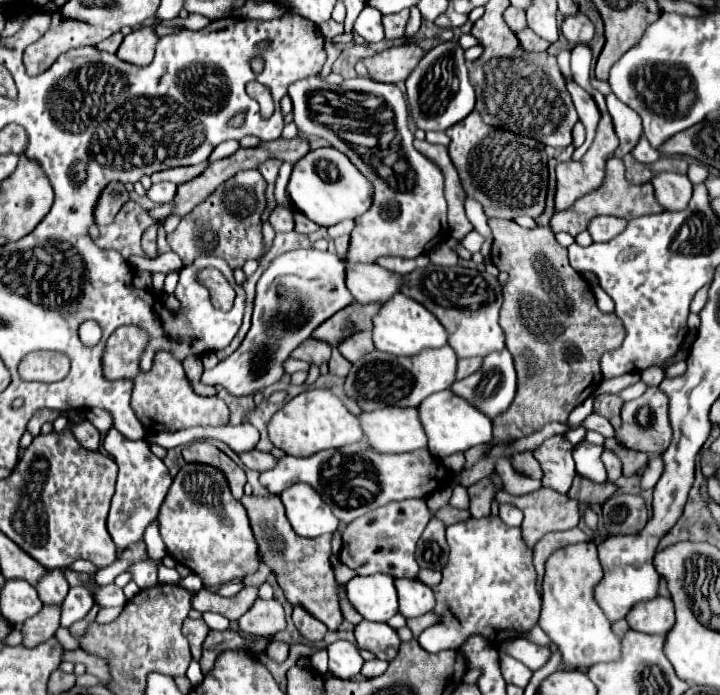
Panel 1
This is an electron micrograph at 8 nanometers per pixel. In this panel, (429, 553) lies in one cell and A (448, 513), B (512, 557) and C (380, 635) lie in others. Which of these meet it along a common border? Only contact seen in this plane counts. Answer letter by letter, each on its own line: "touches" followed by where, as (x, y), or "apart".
A: touches (440, 520)
B: touches (449, 549)
C: apart

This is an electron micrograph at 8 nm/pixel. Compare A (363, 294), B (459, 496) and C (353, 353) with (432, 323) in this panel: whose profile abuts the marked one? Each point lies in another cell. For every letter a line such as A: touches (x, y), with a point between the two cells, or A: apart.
A: touches (390, 298)
B: apart
C: touches (372, 341)

